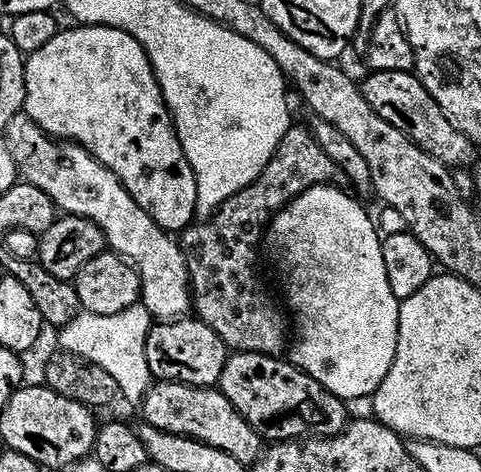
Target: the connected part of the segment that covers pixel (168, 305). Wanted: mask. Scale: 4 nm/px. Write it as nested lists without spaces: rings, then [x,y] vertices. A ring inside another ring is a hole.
[[[84,147],[67,148],[63,154],[68,166],[57,167],[55,178],[49,179],[43,186],[56,203],[56,209],[64,215],[80,216],[94,222],[106,236],[110,251],[134,261],[143,282],[141,303],[152,317],[160,321],[186,317],[192,311],[193,297],[184,249],[176,241],[176,245],[171,241],[174,239],[160,228],[146,208],[132,198],[120,179],[91,157]]]

